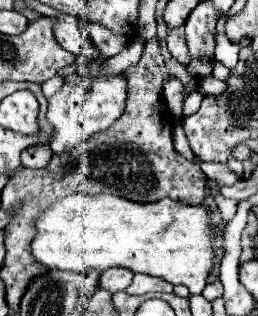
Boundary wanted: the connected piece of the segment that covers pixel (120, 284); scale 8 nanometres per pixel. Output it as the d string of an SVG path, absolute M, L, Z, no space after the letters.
M107 268L101 274L99 286L109 290L109 292L119 292L119 290L125 290L131 284L133 276L135 274L129 268Z

